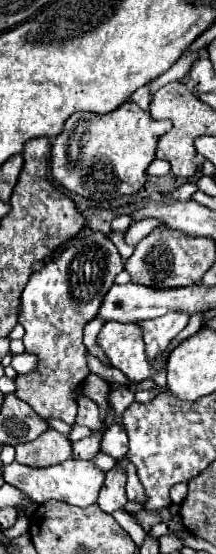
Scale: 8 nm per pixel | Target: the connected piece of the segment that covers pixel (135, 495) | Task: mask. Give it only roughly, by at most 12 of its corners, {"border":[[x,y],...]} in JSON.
{"border":[[127,458],[127,498],[129,502],[145,506],[143,486],[139,486],[139,478],[135,474],[135,466]]}

